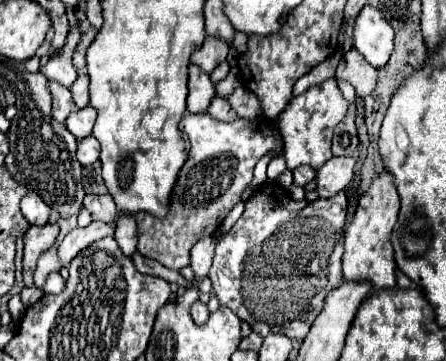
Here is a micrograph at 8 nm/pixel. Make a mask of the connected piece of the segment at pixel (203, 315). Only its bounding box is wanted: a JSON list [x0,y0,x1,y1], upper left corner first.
[191,302,209,326]

